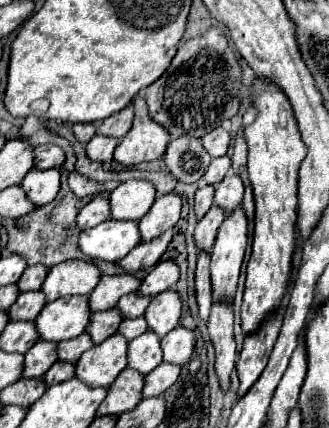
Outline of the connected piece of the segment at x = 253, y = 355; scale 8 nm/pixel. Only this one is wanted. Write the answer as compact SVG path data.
M278 309L274 315L270 315L268 321L262 323L262 327L256 331L256 335L246 335L244 349L240 351L240 357L236 361L236 371L240 379L238 397L246 395L248 389L256 383L256 379L262 375L268 357L272 353L272 347L276 343L280 325L282 325L284 309Z

